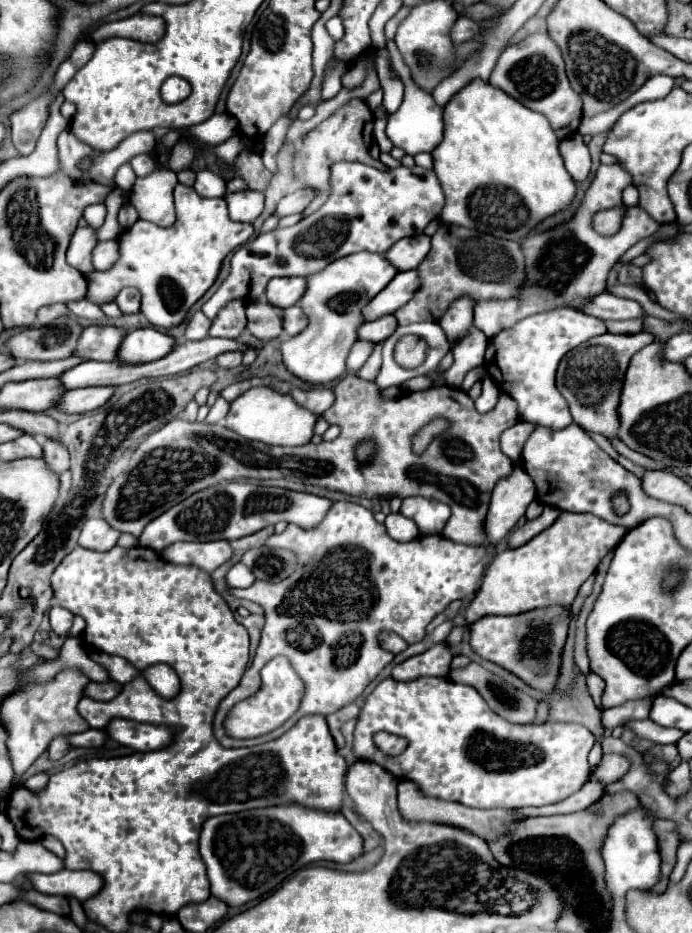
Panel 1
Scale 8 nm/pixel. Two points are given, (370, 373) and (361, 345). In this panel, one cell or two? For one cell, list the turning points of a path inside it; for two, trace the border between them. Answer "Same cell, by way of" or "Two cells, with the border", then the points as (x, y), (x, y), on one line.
Two cells, with the border (357, 375), (357, 373), (360, 371), (360, 368), (362, 368), (362, 366), (368, 361), (368, 358), (373, 352), (375, 345)

